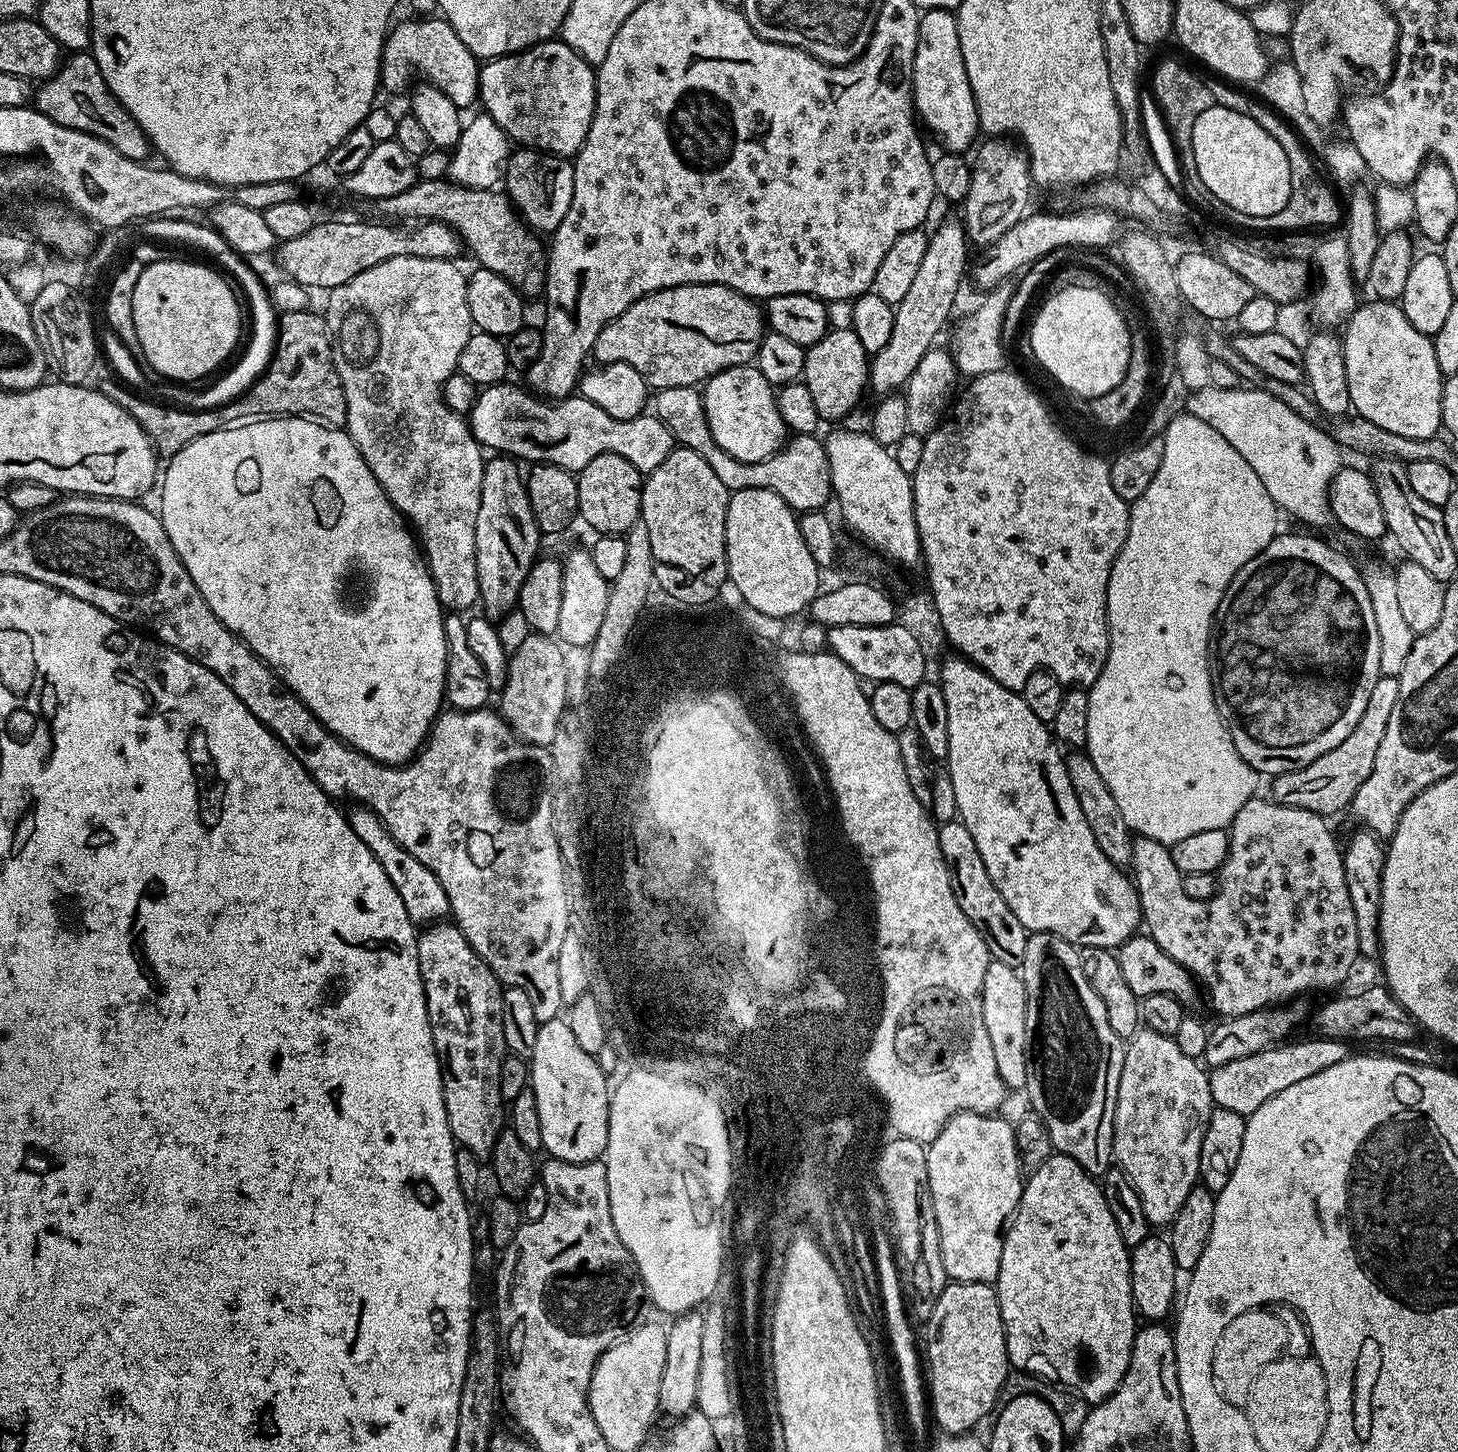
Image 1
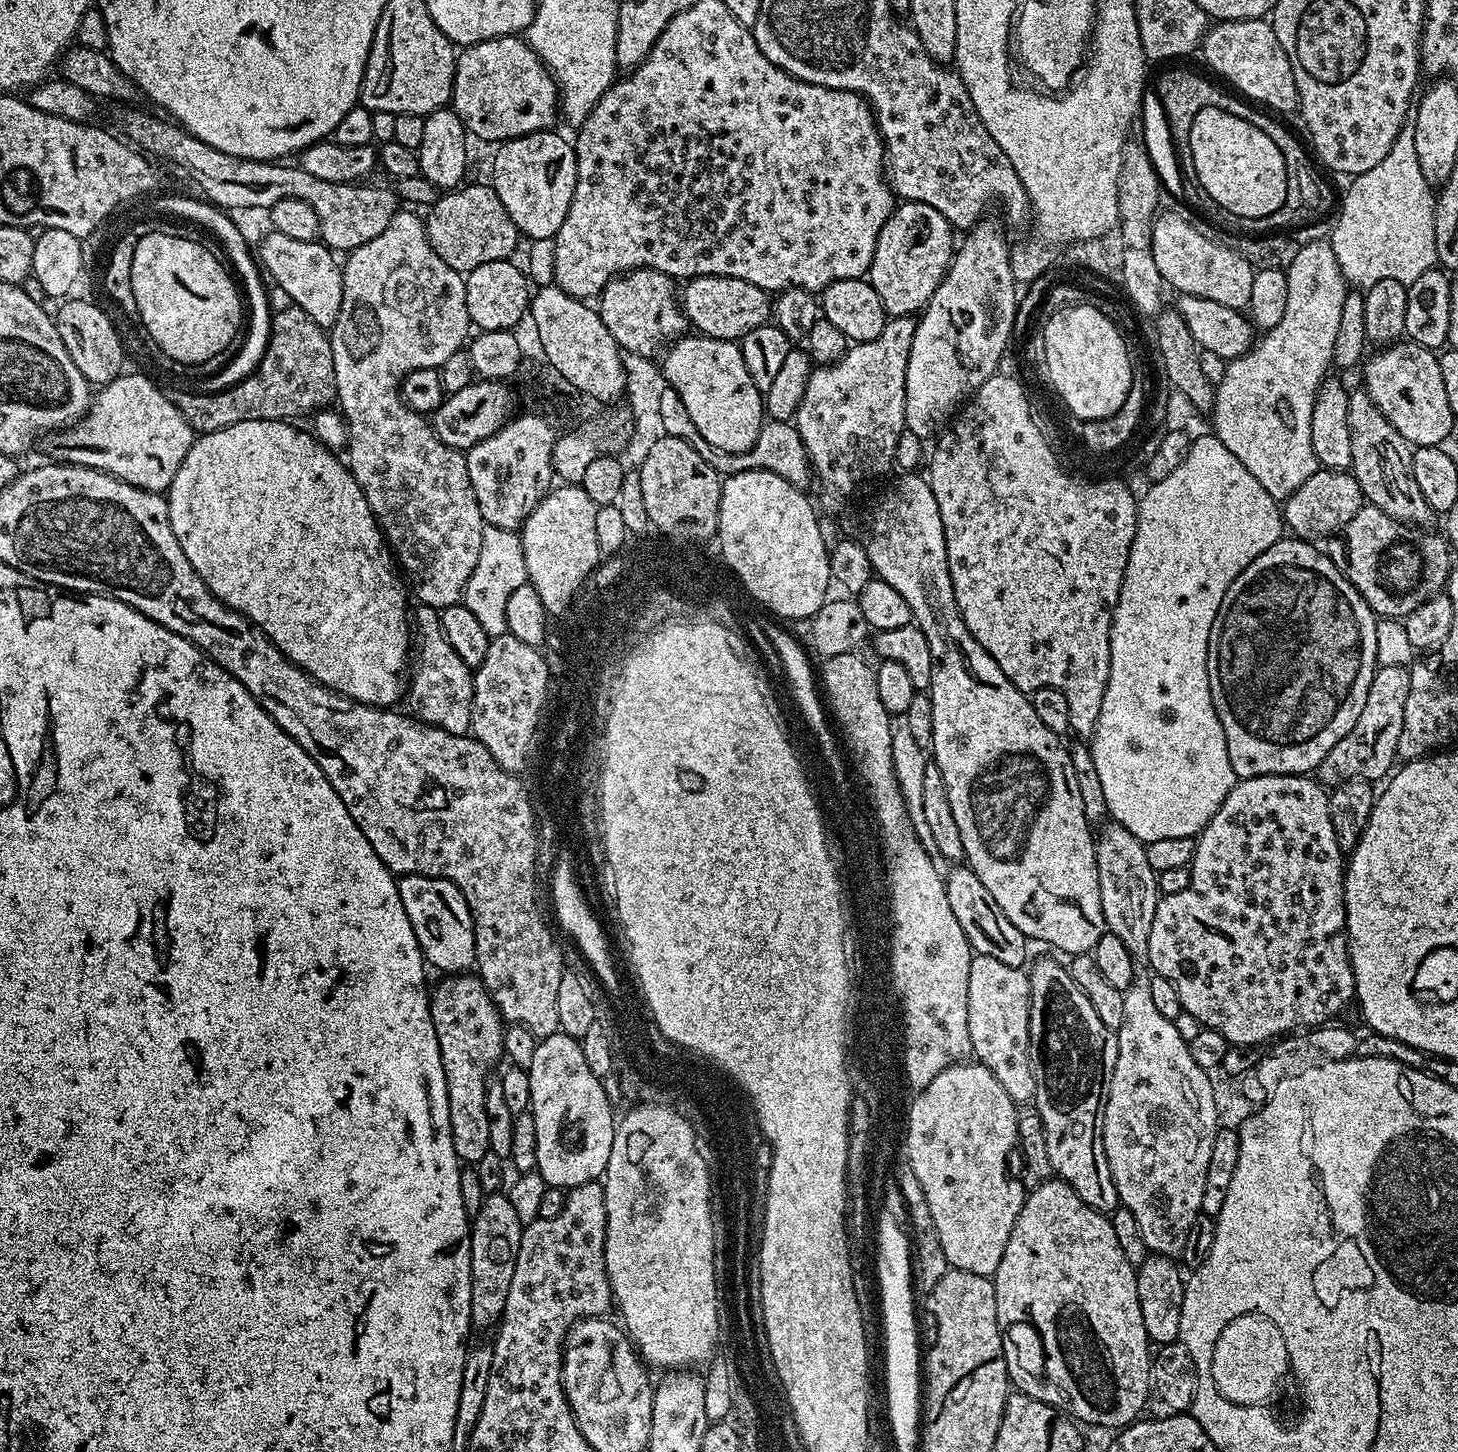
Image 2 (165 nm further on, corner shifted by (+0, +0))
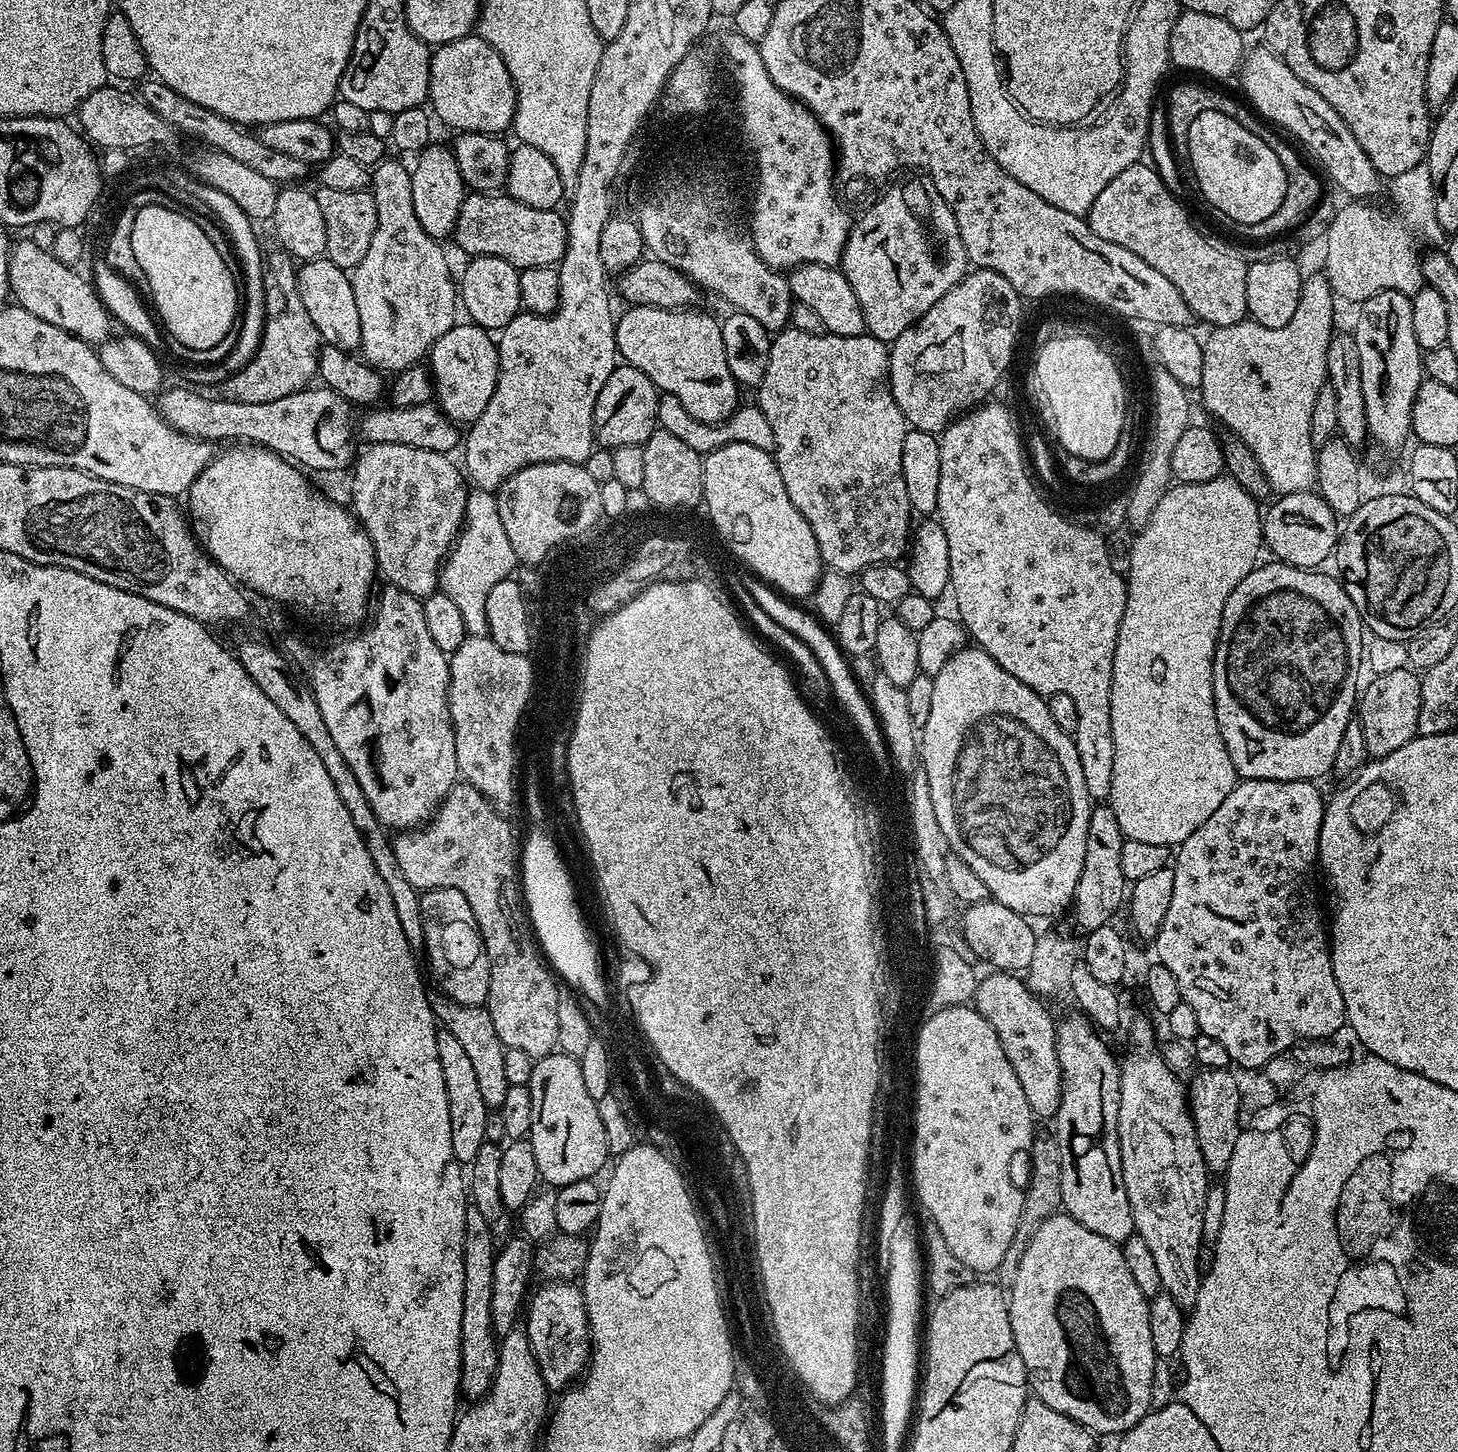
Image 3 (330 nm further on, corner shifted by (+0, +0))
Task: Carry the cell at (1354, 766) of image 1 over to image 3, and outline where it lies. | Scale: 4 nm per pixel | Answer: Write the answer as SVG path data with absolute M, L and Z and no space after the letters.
M1407 667L1402 670L1390 670L1390 674L1373 675L1371 679L1368 689L1366 689L1366 684L1362 695L1359 697L1358 718L1362 722L1362 732L1366 734L1366 750L1369 757L1379 758L1394 754L1394 750L1402 750L1402 746L1406 746L1406 742L1410 742L1418 735L1416 723L1422 702L1421 677L1411 667Z

